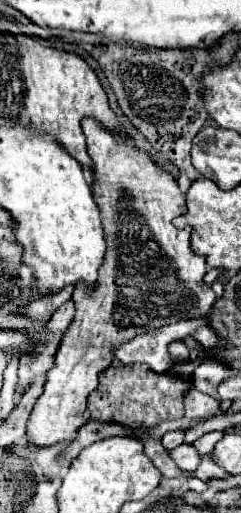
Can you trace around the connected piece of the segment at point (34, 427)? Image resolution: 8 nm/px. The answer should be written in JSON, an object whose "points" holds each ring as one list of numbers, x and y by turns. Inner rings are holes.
{"points":[[84,118,82,128,88,154,94,160,92,188,102,214,108,250,98,270,94,294,82,286,76,286,72,294,76,304,74,320,60,342,44,394,28,420,26,436,32,448,70,444,76,438,78,428,84,424,86,398,96,390,98,374,114,358,110,346,178,320,202,318,216,300,212,288,202,280,208,272,206,258,190,250,192,230,178,230,172,224,186,210,178,182,154,164,144,150,130,146,128,138,114,138,92,118]]}

